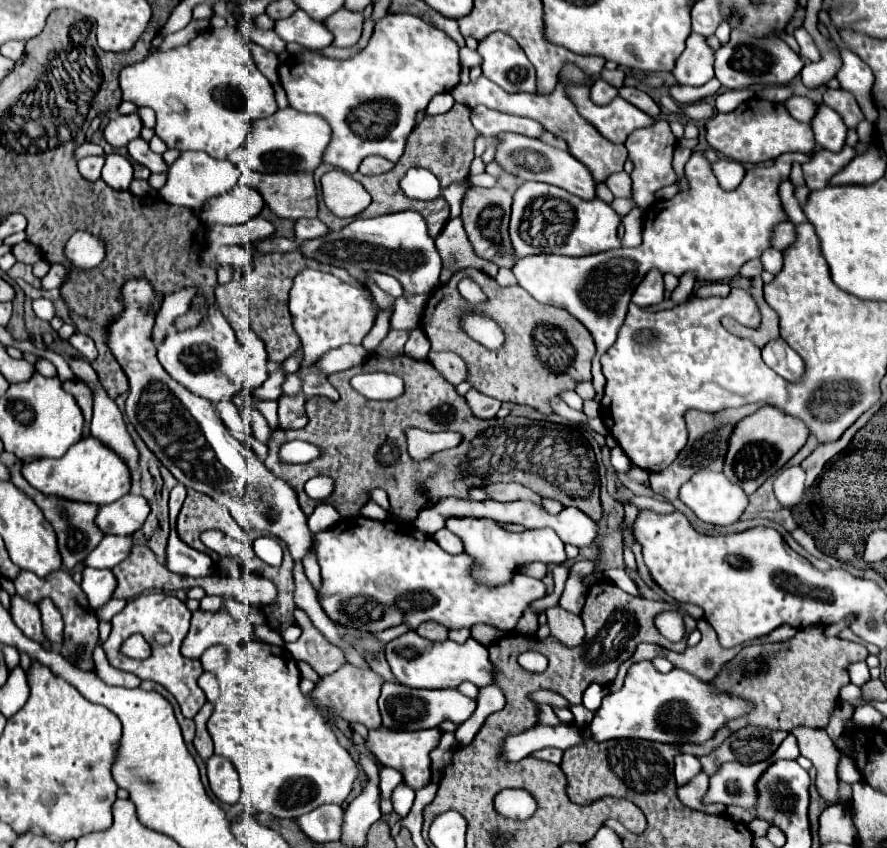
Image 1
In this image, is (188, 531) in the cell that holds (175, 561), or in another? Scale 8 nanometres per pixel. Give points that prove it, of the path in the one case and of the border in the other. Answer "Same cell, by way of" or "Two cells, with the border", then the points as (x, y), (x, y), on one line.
Two cells, with the border (176, 531), (181, 542), (186, 543), (193, 550), (209, 555), (215, 566)

